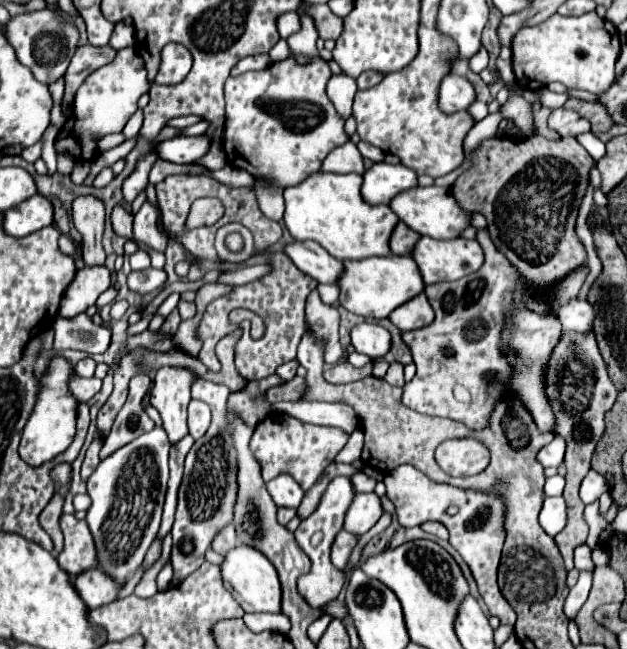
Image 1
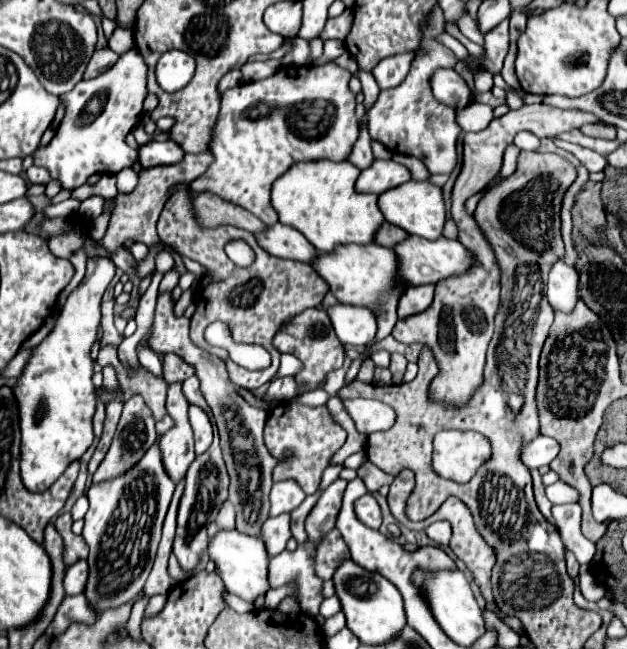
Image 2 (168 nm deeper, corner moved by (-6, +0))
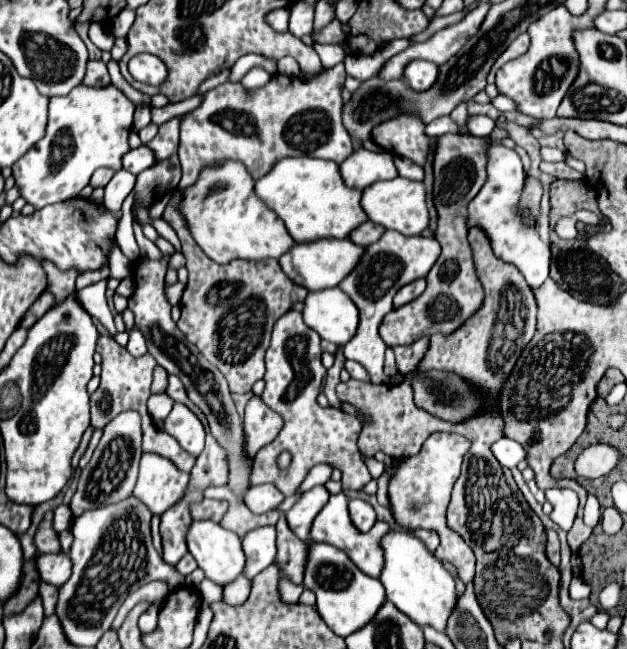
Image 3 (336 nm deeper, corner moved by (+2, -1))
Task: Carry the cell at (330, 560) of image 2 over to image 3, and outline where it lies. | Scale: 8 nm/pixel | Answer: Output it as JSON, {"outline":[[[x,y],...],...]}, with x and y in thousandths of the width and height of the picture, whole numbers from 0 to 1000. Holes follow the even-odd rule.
{"outline":[[[453,798],[443,801],[440,807],[443,817],[443,832],[440,832],[440,860],[437,869],[443,872],[447,884],[459,891],[469,900],[482,900],[485,891],[485,869],[488,869],[488,851],[491,851],[491,835],[475,832],[463,817]]]}

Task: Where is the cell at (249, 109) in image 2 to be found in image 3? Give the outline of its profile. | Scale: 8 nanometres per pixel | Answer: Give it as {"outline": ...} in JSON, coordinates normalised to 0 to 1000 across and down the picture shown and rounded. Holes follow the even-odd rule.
{"outline":[[[539,99],[526,108],[514,108],[504,123],[488,126],[478,120],[459,120],[437,114],[434,123],[411,139],[392,139],[386,129],[351,129],[348,136],[325,145],[322,160],[293,176],[287,185],[287,222],[284,242],[290,260],[287,290],[297,290],[316,277],[319,262],[329,253],[354,250],[357,243],[383,247],[396,256],[396,265],[405,277],[418,274],[431,265],[431,259],[440,253],[440,247],[456,240],[498,240],[498,243],[517,243],[530,247],[536,253],[549,250],[561,237],[561,216],[545,191],[545,148],[542,139],[549,133],[549,99]]]}

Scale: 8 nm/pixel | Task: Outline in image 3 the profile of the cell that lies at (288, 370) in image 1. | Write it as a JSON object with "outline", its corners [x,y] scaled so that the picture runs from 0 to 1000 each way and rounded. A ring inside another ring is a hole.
{"outline":[[[402,610],[389,638],[389,700],[405,709],[408,696],[418,687],[431,684],[443,672],[450,656],[453,647],[447,647],[447,638],[431,632],[415,616],[415,610]]]}

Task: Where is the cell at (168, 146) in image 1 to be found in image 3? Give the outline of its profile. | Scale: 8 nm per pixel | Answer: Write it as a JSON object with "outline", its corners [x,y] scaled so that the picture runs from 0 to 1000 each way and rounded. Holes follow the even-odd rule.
{"outline":[[[233,225],[207,231],[204,237],[198,237],[198,247],[195,247],[195,259],[204,262],[204,265],[211,265],[211,268],[223,268],[226,262],[239,259],[242,253],[246,253],[242,231],[233,228]]]}

